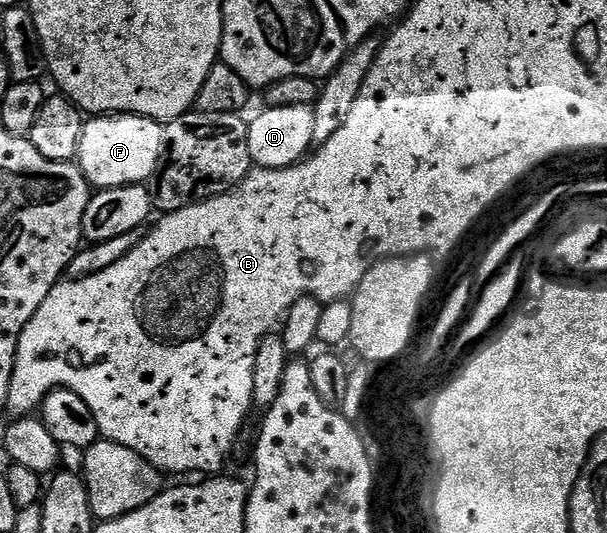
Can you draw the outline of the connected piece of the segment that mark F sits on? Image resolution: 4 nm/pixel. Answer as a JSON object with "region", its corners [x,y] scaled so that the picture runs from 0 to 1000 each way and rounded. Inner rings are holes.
{"region":[[[175,212],[166,220],[148,220],[135,233],[135,255],[129,266],[125,304],[135,315],[138,332],[150,353],[209,351],[219,343],[239,345],[257,317],[257,302],[264,302],[264,272],[267,270],[269,233],[259,223],[241,223],[236,216],[196,216]]]}

